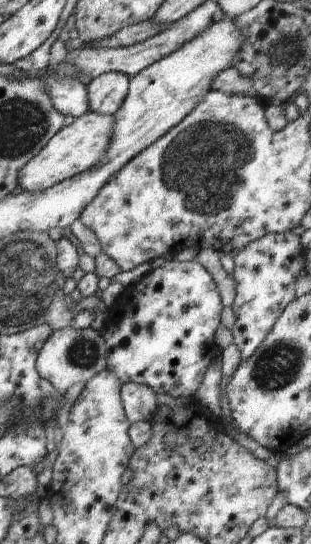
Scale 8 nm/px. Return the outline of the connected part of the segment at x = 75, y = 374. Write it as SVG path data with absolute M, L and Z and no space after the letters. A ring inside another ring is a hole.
M72 325L53 331L44 342L36 360L36 369L44 381L50 382L59 392L66 392L74 383L86 383L106 370L106 344L100 332L93 328L76 329Z

